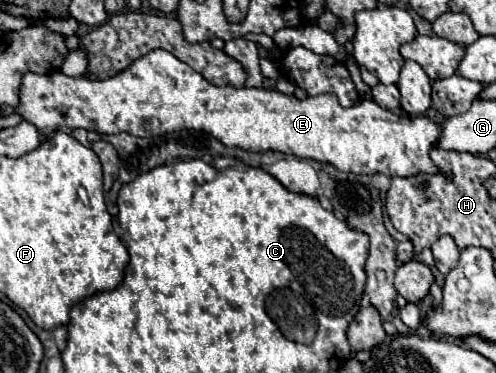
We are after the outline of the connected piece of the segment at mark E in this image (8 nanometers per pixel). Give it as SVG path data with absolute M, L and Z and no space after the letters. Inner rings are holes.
M155 49L141 59L133 61L131 67L121 71L119 75L105 79L105 81L91 81L85 75L81 77L67 77L59 71L47 75L25 73L21 81L21 103L17 113L23 115L25 121L33 123L41 133L49 135L55 129L63 127L83 127L87 131L97 133L131 133L135 137L161 137L167 133L195 129L207 131L217 137L223 145L241 147L247 151L281 151L291 153L303 159L315 159L321 163L331 163L339 171L353 171L353 173L383 173L389 177L409 177L415 173L429 173L437 171L437 167L429 159L429 151L439 139L439 125L433 123L429 117L421 115L395 115L389 109L379 107L375 101L361 101L349 109L341 107L335 95L317 95L307 97L303 101L295 99L293 95L283 95L279 91L269 89L235 89L235 87L215 87L205 81L197 71L189 65L179 61L173 53Z

